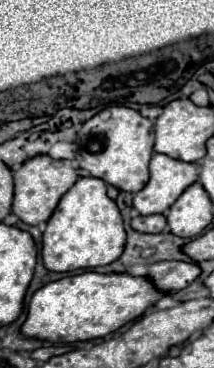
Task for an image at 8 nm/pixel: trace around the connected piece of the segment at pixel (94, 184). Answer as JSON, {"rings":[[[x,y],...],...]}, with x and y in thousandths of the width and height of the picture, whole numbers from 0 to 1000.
{"rings":[[[374,481],[224,595],[196,649],[196,709],[224,736],[262,742],[439,731],[542,709],[570,693],[579,666],[579,606],[542,552],[495,530],[495,497],[439,481]]]}

